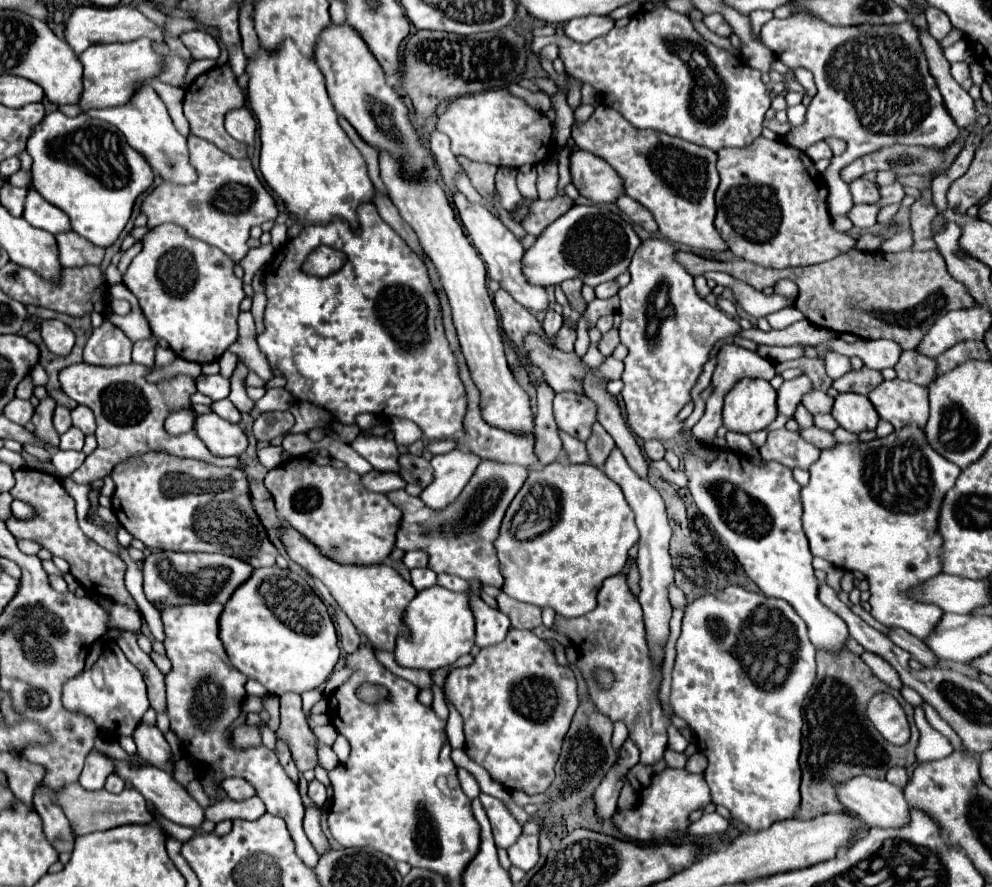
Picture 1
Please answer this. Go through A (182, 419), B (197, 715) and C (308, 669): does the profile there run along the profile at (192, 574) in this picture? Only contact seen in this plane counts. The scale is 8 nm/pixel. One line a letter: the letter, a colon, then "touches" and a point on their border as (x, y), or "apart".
A: apart
B: touches (193, 603)
C: touches (239, 586)

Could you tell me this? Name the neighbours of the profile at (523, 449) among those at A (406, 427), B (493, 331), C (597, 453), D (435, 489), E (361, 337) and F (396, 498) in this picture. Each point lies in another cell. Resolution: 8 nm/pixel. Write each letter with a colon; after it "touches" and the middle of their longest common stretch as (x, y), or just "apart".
A: apart
B: touches (465, 360)
C: apart
D: touches (472, 452)
E: touches (450, 347)
F: touches (505, 463)

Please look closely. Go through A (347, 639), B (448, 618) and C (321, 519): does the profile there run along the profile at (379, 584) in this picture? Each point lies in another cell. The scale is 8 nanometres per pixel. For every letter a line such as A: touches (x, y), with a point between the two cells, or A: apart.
A: touches (349, 619)
B: touches (402, 622)
C: touches (328, 555)

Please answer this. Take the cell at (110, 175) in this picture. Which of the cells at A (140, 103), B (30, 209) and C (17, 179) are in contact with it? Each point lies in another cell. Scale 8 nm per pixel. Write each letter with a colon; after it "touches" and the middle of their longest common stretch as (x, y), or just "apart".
A: touches (124, 138)
B: touches (54, 206)
C: touches (31, 177)

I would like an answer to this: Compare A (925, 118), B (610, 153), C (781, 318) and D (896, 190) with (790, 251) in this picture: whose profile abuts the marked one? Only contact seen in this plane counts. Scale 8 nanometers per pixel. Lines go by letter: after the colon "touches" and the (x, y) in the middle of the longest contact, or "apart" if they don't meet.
A: touches (827, 196)
B: touches (715, 204)
C: apart
D: apart

